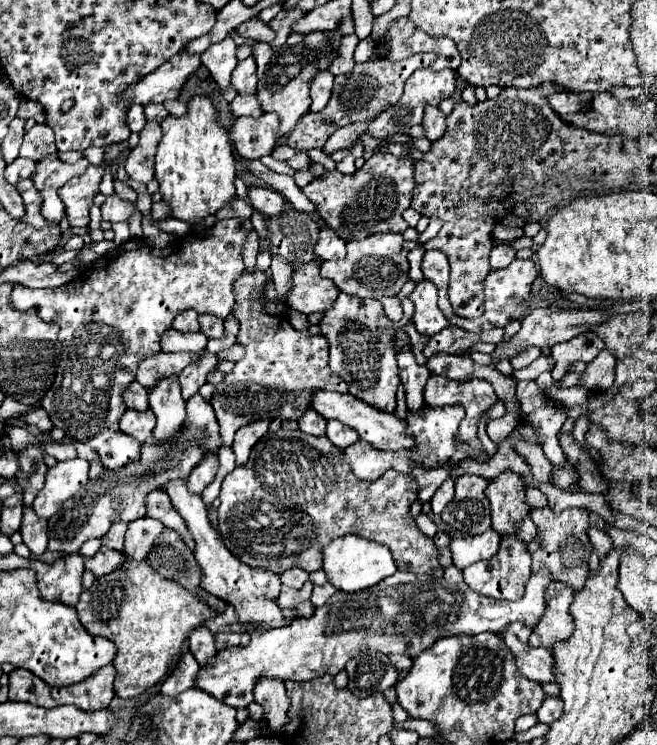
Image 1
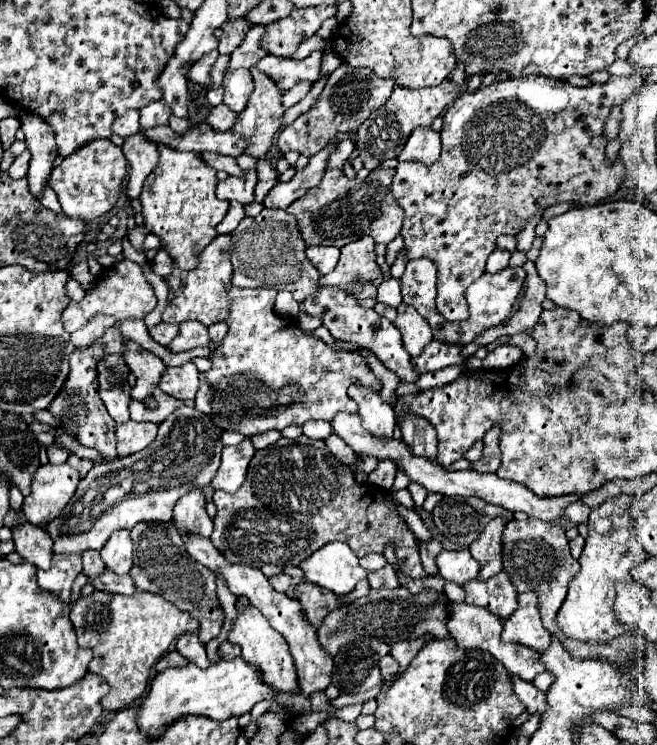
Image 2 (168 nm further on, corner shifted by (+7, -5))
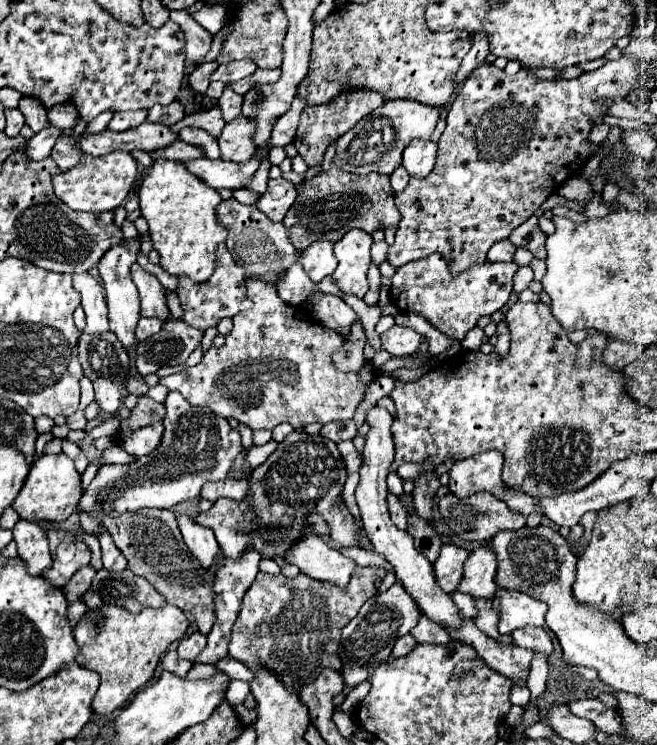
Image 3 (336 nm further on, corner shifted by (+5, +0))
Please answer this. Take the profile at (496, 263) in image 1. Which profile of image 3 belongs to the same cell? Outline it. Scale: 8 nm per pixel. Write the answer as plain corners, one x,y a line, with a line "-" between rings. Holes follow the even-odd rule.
508,239
498,241
496,245
490,247
490,251
488,251
488,261
492,261
492,263
494,263
494,261
512,261
514,251
516,251
516,247
514,247

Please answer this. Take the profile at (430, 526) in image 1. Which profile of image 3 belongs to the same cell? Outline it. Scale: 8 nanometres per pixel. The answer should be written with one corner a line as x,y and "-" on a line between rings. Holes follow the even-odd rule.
390,472
387,475
387,487
390,493
400,496
404,493
403,479
398,476
396,472

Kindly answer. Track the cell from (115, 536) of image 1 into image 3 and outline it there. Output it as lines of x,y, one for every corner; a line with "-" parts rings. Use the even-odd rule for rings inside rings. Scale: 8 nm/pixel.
92,565
82,567
82,569
68,581
68,585
62,587
62,591
66,593
66,599
68,599
68,601
74,601
74,599
82,597
82,593
90,587
94,575
96,575
96,569
94,569

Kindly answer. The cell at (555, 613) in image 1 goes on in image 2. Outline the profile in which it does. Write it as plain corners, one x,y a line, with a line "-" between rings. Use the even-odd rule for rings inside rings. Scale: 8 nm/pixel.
526,592
526,594
518,596
516,612
504,620
502,640
524,644
524,646
528,646
532,650
540,650
540,652
550,646
552,636
548,634
548,630
544,628
544,624
540,620
536,594

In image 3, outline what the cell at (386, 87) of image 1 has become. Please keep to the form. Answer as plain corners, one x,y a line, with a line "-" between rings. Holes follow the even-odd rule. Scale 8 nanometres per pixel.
346,89
346,93
338,93
334,101
328,101
326,105
314,105
314,107
304,107
300,115
300,123
296,129
294,145
298,153
306,159
306,163
312,167
322,161
326,147
338,139
342,133
350,131
362,117
370,115
374,109
378,109
386,99
380,93
374,93
370,89

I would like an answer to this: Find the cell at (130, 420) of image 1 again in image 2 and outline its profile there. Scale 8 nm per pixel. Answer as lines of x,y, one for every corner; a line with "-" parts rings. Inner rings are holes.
128,420
118,426
116,436
118,436
118,456
124,458
128,454
136,454
144,450
154,438
156,438
158,426
152,422
134,422

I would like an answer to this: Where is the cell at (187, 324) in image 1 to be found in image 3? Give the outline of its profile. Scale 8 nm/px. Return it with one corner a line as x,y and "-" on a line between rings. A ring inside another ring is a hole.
140,317
140,321
138,321
138,327
136,327
136,337
140,339
140,341
144,341
146,337
152,337
152,335
156,335
160,329
162,329
162,325
164,325
164,321
162,319
150,319
150,317

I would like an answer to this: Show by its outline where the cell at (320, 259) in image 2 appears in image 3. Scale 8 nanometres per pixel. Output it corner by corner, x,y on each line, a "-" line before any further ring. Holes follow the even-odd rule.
322,239
322,241
316,241
314,245
310,245
304,251
302,265
304,265
304,271
308,273
308,277
314,283
320,283
326,275
334,273
334,269
336,269
336,257
332,253
332,247
334,247
332,241

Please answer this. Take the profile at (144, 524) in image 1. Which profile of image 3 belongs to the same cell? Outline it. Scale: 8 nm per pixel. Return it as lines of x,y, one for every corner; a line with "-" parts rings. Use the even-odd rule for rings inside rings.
108,531
100,533
98,539
100,539
100,545
102,545
102,563
104,563
104,569
108,569
108,571
124,571
128,567
128,561
122,555
122,551
114,545
112,537
108,535

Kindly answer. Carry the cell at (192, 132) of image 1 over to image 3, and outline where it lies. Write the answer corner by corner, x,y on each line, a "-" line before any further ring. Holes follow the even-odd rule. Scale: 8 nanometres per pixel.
156,159
138,189
138,199
140,199
142,217
148,221
150,227
152,245
160,253
160,265
172,275
188,275
198,283
206,281
214,273
214,265
216,265
214,249
218,247
218,243
226,241
228,235
226,229
222,229
222,225
218,225
216,219
216,205
222,203
220,193
216,189
210,189
200,177
194,177
194,173
190,173
184,163

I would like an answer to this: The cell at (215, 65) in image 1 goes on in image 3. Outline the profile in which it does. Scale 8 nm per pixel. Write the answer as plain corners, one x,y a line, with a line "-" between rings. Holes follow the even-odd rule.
172,11
172,21
178,23
186,35
186,63
192,67
200,65
210,49
212,35
202,25
198,25
186,11

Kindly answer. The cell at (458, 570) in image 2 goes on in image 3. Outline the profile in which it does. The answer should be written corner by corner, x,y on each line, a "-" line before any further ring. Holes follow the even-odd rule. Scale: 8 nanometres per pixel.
444,545
440,549
440,557
434,561
434,573
436,573
438,585
446,593
456,591
458,583
462,581
464,563
466,563
468,555
470,553
458,545

